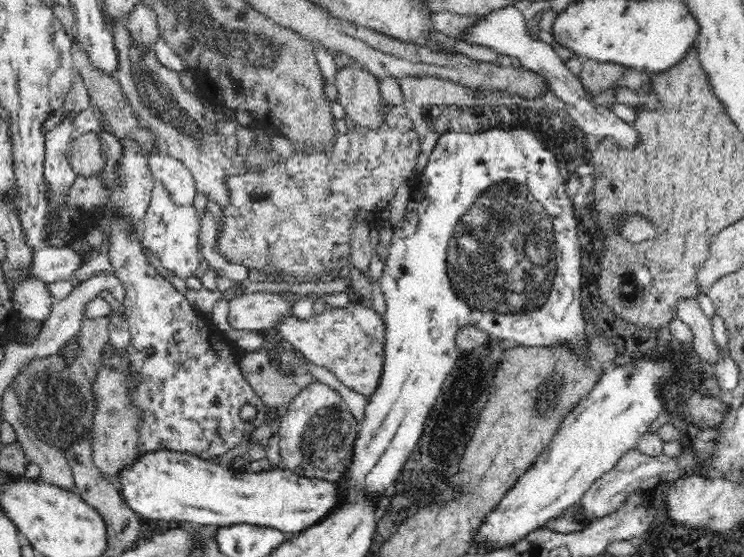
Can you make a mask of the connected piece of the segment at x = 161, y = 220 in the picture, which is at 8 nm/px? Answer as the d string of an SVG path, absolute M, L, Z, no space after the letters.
M156 181L142 224L144 224L142 247L154 253L155 258L160 260L160 266L180 278L194 276L202 259L197 247L201 224L195 208L193 206L179 208L176 204L172 204L165 187Z

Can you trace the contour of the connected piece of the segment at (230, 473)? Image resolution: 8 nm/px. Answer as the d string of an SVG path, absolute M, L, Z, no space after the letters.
M172 451L156 452L155 455L144 456L143 459L136 458L136 462L127 471L123 472L122 479L120 479L119 482L121 482L121 484L118 487L123 495L123 499L130 505L130 508L132 508L134 512L137 512L142 518L146 516L146 518L172 520L172 522L176 522L178 525L185 521L192 523L194 526L205 527L231 527L232 525L249 524L255 527L273 529L280 533L299 532L299 534L306 531L307 528L314 527L315 524L324 522L326 519L330 518L332 514L335 514L340 507L344 507L346 504L350 503L350 492L352 492L352 489L350 489L350 485L348 485L348 481L346 481L346 479L343 480L343 482L338 482L336 480L328 480L324 478L308 478L282 468L271 468L258 473L249 471L242 472L240 470L232 470L228 466L215 465L211 460L204 461L196 456L181 455L180 453Z

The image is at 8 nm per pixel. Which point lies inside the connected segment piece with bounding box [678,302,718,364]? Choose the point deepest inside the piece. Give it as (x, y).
(703, 346)

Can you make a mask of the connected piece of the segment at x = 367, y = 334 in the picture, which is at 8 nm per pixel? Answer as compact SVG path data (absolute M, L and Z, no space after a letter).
M328 302L325 306L325 311L318 316L314 314L309 320L297 317L284 320L284 324L272 328L271 332L306 361L330 370L344 386L370 400L379 387L385 363L383 318L358 302L350 302L345 308L330 306Z

